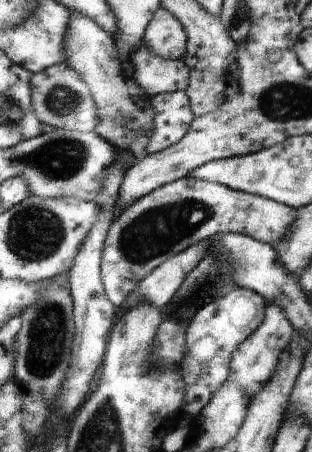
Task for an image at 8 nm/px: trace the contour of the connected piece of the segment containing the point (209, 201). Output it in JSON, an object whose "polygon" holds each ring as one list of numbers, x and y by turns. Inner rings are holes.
{"polygon":[[188,176,165,184,125,207,109,227,102,262,103,286,107,289,108,300,124,309,138,282,154,268,185,248,219,233,243,234,270,246,278,246,286,240,294,218,296,209,287,204,237,191,217,182]]}

